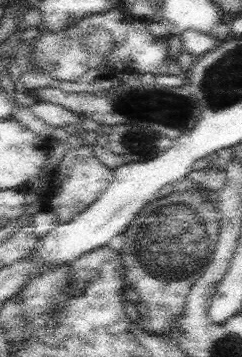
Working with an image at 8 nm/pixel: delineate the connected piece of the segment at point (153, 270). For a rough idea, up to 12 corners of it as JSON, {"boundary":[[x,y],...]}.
{"boundary":[[188,188],[126,229],[128,287],[171,329],[211,262],[221,214]]}

